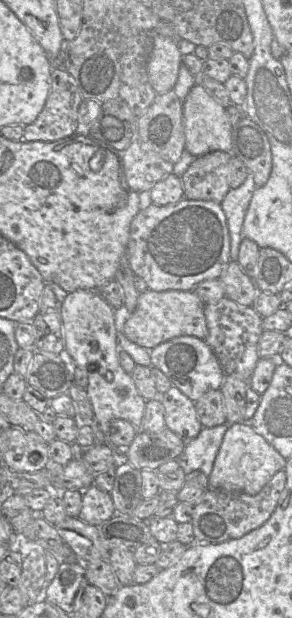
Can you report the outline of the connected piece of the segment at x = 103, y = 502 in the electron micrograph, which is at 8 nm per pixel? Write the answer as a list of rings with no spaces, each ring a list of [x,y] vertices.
[[[94,485],[83,491],[82,509],[78,518],[88,524],[99,526],[115,515],[115,507],[110,493]]]

